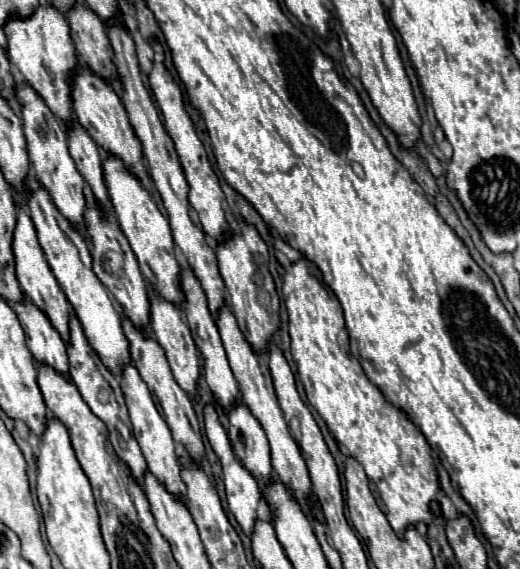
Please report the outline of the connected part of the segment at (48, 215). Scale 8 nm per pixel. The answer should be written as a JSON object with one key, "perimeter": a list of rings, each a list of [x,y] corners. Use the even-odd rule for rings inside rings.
{"perimeter":[[[42,187],[34,189],[34,197],[30,197],[28,211],[30,211],[30,217],[38,231],[38,241],[46,255],[46,261],[48,261],[54,277],[58,279],[68,303],[72,305],[74,315],[78,317],[78,321],[84,329],[88,345],[94,349],[94,353],[98,355],[102,365],[112,375],[120,377],[122,371],[126,369],[126,365],[132,363],[130,343],[122,331],[122,313],[114,307],[106,287],[100,283],[100,279],[92,271],[92,259],[90,259],[90,251],[88,251],[84,237],[58,213],[56,205],[50,201],[50,195]]]}

